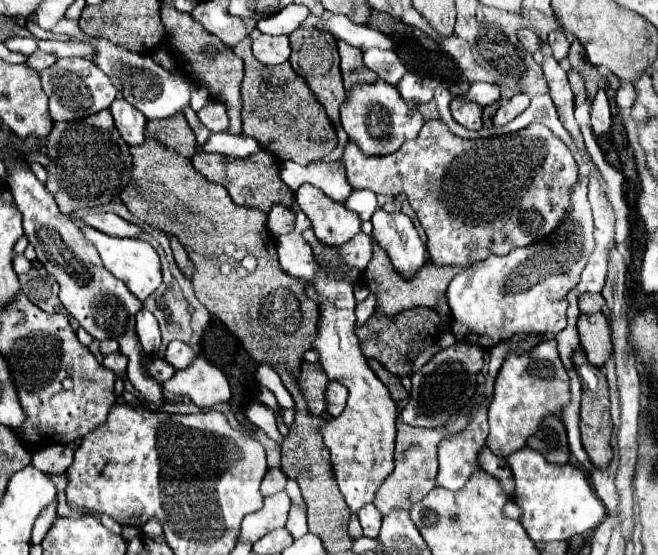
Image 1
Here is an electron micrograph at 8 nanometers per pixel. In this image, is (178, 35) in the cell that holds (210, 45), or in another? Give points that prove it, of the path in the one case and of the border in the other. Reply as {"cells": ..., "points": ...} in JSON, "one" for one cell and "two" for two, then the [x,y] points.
{"cells":"one","points":[[195,47]]}

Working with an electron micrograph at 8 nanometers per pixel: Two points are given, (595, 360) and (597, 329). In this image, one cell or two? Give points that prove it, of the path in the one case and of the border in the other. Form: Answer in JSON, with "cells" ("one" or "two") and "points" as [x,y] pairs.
{"cells":"one","points":[[599,345]]}

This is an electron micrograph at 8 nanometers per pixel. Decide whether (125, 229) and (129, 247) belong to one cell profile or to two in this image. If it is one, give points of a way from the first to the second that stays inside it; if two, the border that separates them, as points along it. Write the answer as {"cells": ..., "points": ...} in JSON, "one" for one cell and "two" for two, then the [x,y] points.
{"cells":"two","points":[[82,219],[88,226],[92,226],[92,228],[96,228],[96,230],[105,232],[110,236],[139,238]]}

